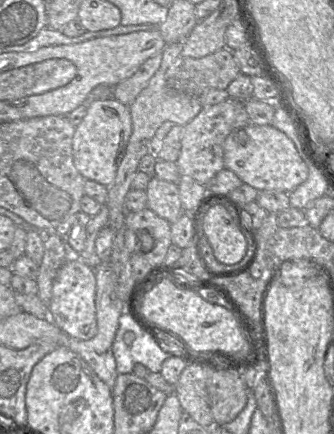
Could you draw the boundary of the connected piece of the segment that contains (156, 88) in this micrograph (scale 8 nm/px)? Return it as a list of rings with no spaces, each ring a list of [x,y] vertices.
[[[157,70],[153,77],[150,79],[146,88],[144,88],[140,94],[136,97],[136,99],[128,105],[131,120],[132,120],[132,134],[129,138],[126,151],[137,152],[141,148],[146,148],[148,146],[149,153],[149,142],[153,138],[157,129],[164,122],[172,122],[175,125],[185,126],[192,119],[194,119],[202,110],[202,104],[199,101],[199,97],[189,96],[187,94],[178,93],[173,89],[169,88],[166,84],[165,73],[163,71]]]

